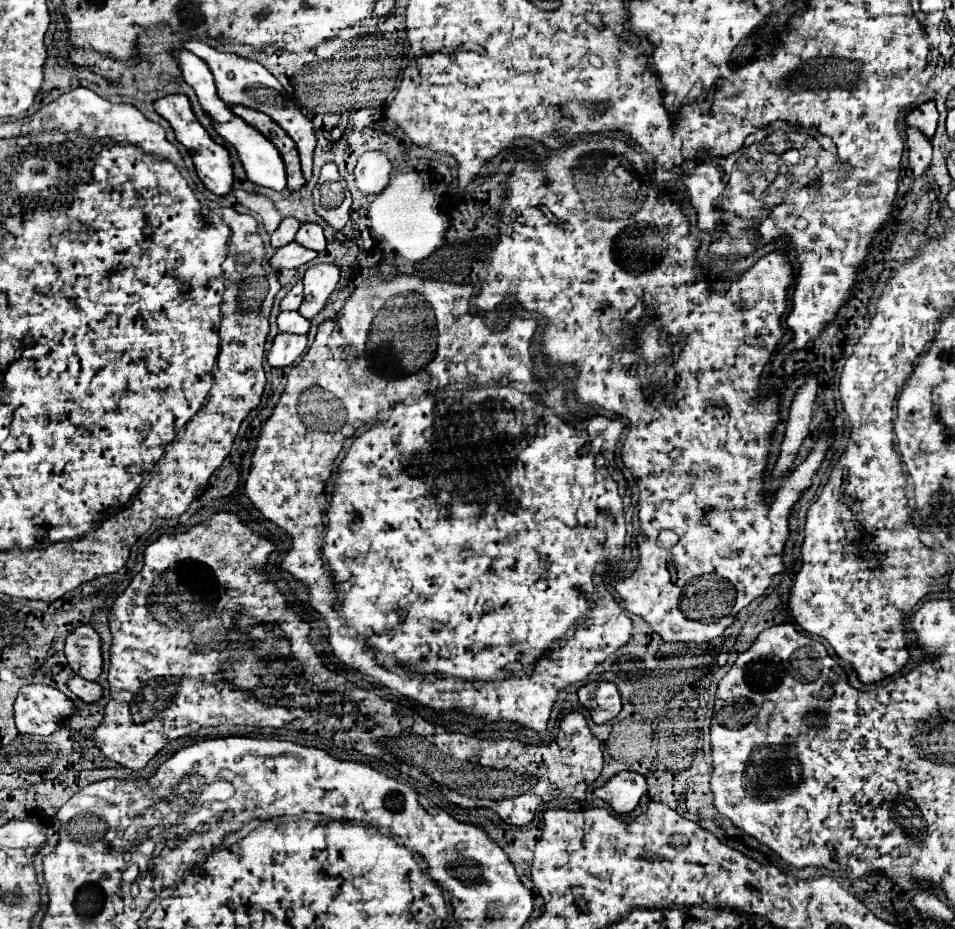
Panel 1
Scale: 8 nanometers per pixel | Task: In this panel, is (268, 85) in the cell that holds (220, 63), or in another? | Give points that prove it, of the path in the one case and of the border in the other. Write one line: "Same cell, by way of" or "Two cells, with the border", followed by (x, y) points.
Same cell, by way of (246, 71)

